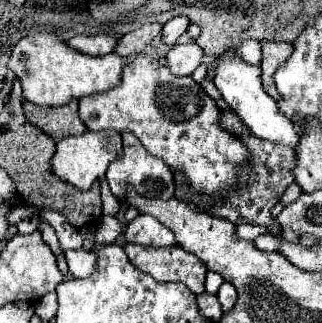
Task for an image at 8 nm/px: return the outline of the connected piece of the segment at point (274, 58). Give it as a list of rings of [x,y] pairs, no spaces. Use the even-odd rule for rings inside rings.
[[[262,40],[260,44],[262,44],[262,62],[260,62],[262,86],[274,100],[278,100],[278,90],[274,88],[272,76],[280,68],[282,60],[286,60],[286,56],[290,56],[292,44],[282,42],[282,40]]]

